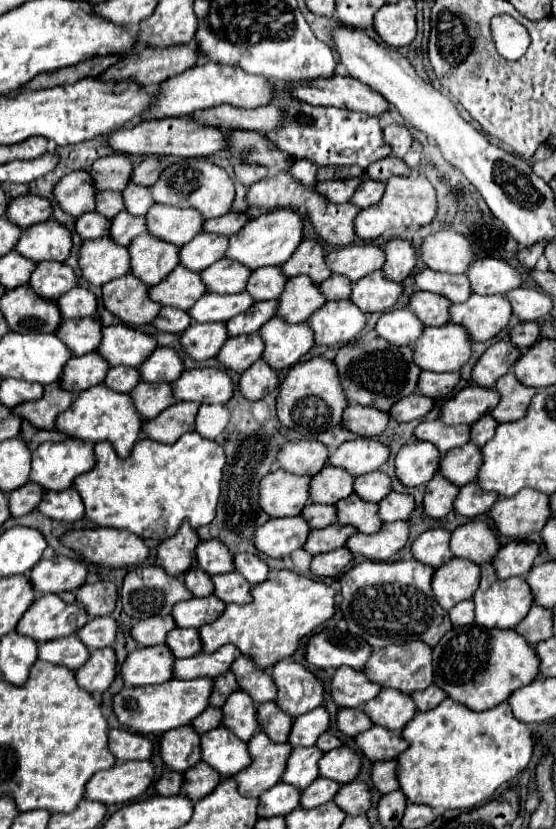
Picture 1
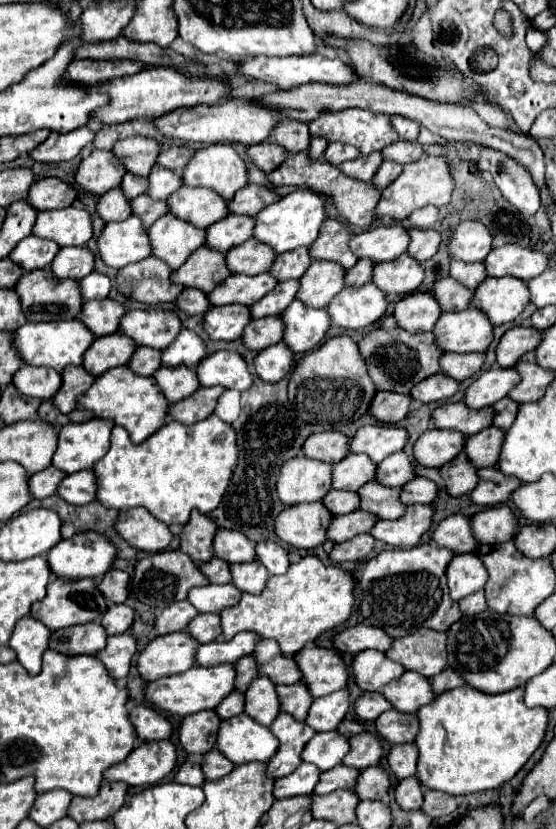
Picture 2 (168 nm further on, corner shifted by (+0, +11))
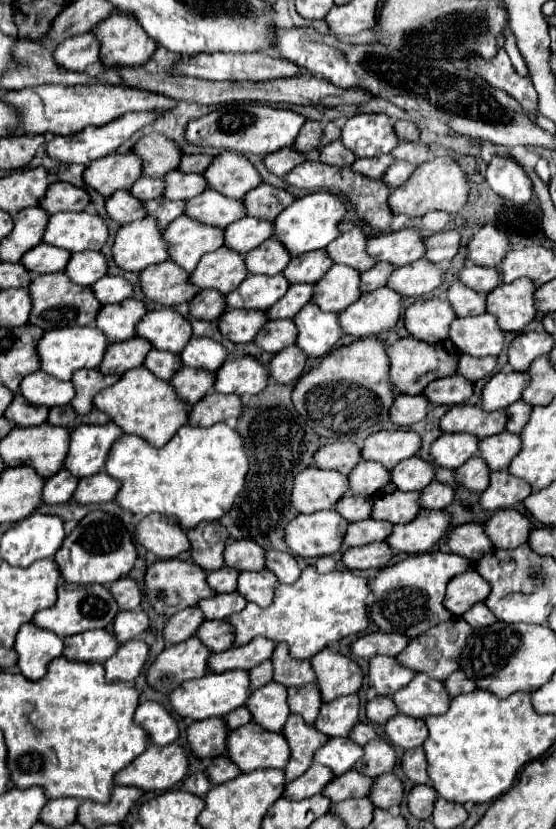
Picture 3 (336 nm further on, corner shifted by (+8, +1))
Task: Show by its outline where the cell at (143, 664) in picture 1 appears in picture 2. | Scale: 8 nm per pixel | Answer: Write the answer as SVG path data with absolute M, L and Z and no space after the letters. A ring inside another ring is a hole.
M186 631L176 633L176 635L164 635L164 637L156 637L152 639L144 651L138 657L138 671L146 681L156 681L162 677L170 677L170 675L178 675L188 671L190 667L196 665L196 649L200 647L200 643L188 635Z

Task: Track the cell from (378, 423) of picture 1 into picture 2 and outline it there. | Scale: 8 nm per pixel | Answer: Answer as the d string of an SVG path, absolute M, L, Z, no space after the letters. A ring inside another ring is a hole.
M378 391L376 399L372 401L370 413L384 423L400 423L412 405L412 397L410 395L400 395L400 393L392 393L392 391Z

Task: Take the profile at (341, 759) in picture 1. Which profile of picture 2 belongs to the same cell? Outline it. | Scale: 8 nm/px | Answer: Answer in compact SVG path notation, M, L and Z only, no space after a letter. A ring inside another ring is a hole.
M376 733L354 735L350 739L350 743L352 743L352 751L344 757L346 765L352 765L362 771L362 769L368 769L368 767L380 763L384 749L382 749L382 741Z

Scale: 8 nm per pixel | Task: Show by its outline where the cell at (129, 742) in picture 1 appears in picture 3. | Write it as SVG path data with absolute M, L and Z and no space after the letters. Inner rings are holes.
M152 701L138 705L134 713L134 723L138 727L144 727L144 731L148 733L148 739L160 747L174 743L180 735L174 717L162 705Z

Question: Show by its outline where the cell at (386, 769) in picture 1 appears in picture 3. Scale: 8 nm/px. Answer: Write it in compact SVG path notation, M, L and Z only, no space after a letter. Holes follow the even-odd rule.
M422 747L406 751L406 753L402 755L400 767L402 767L404 775L406 775L414 785L418 785L418 783L428 783L428 775L426 775L426 757L424 757Z

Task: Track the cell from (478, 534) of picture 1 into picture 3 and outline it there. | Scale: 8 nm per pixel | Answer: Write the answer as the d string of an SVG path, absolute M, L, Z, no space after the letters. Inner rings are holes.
M500 509L484 523L484 531L494 549L516 549L526 543L530 529L530 519L516 509Z

